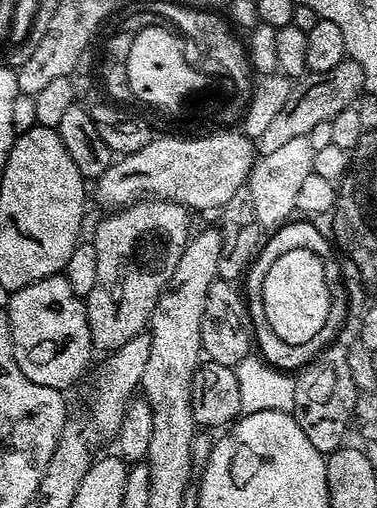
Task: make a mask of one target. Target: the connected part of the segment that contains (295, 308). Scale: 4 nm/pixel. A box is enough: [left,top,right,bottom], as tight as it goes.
[266,251,327,343]

